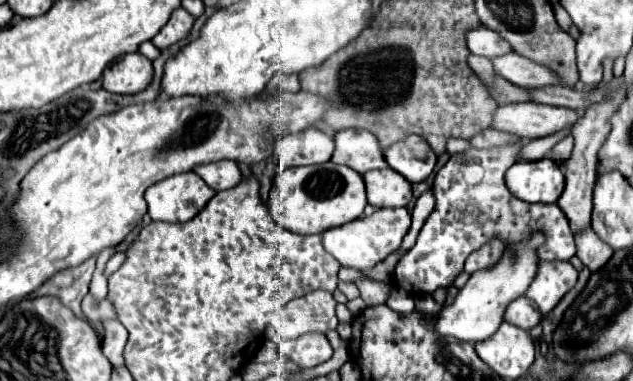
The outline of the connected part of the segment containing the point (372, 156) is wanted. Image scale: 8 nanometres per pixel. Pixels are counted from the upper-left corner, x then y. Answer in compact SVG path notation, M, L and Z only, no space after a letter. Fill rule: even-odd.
M345 129L335 135L335 153L331 161L347 165L361 175L371 169L387 167L387 161L375 135L371 135L369 131L355 131L355 129Z

